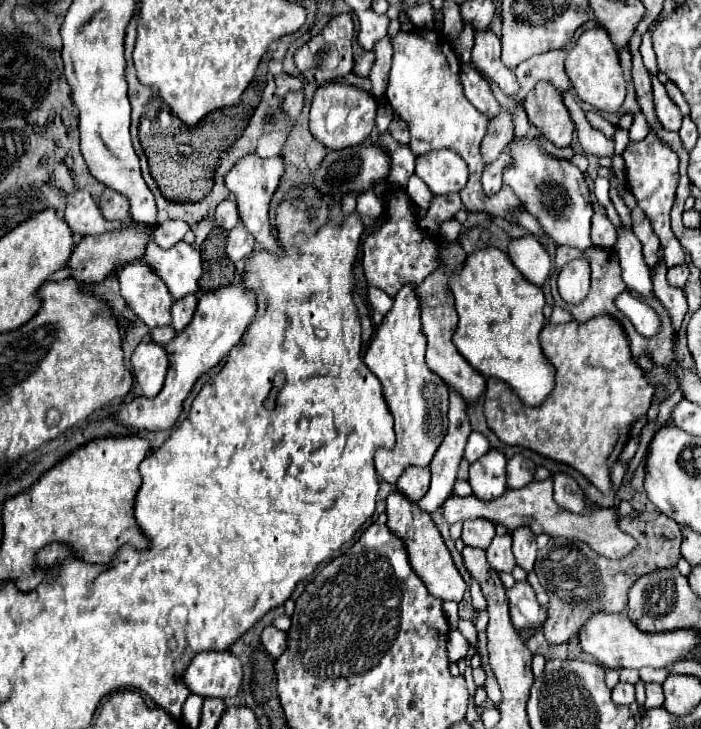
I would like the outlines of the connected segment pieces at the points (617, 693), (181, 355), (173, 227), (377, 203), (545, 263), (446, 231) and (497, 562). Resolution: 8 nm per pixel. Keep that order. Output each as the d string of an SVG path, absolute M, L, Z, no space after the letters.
M618 683L612 689L612 699L614 699L616 705L630 705L630 703L634 703L634 685Z
M242 283L228 285L228 287L222 287L216 291L200 293L198 307L194 311L190 325L186 325L184 331L176 333L176 337L164 345L164 349L170 357L170 371L166 375L162 391L152 399L136 397L128 405L118 407L118 421L122 425L130 427L130 431L172 429L178 415L182 413L182 403L184 403L186 395L192 391L198 377L208 373L212 367L216 367L228 355L228 351L244 335L254 313L256 313L254 293L246 291L246 287L242 287Z
M166 219L162 223L156 225L154 229L154 241L162 247L162 249L170 249L172 245L176 245L178 241L182 241L182 237L186 235L188 231L188 223L184 221L178 221L178 219Z
M366 191L366 195L358 195L356 213L362 217L378 217L382 213L382 201L374 195L374 191Z
M536 237L514 239L508 247L508 255L518 271L538 287L550 273L550 255Z
M446 220L440 224L440 234L442 234L449 243L458 240L461 224L455 220Z
M510 533L496 535L494 541L490 543L490 547L486 549L486 553L488 553L488 563L492 569L496 569L498 573L500 571L512 573L516 559L512 555L512 535Z

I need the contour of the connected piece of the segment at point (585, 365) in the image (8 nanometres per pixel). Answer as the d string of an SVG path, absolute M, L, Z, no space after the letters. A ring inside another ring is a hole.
M608 315L594 317L586 323L566 323L566 325L546 325L540 333L540 345L544 357L550 361L550 365L556 371L556 383L548 399L538 407L526 407L518 395L512 391L510 385L490 377L486 379L486 391L484 391L484 415L488 421L488 427L496 433L496 437L506 445L518 445L532 449L552 461L570 465L572 469L580 471L596 489L602 493L610 493L610 467L618 461L626 441L628 431L632 427L632 421L640 415L644 415L650 407L654 387L646 381L642 369L636 365L628 339L622 331L622 327ZM536 431L546 431L548 441L542 443L536 435Z

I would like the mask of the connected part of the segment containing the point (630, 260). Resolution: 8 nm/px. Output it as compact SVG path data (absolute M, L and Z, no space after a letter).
M620 227L614 251L618 251L618 257L622 263L622 279L626 281L626 285L630 289L636 289L644 297L650 297L652 295L652 281L650 281L652 271L644 263L642 243L638 243L632 229Z

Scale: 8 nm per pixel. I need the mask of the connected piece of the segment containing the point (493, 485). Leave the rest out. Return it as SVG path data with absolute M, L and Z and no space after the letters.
M490 449L482 459L470 465L470 479L474 495L478 499L496 499L506 491L506 457Z

